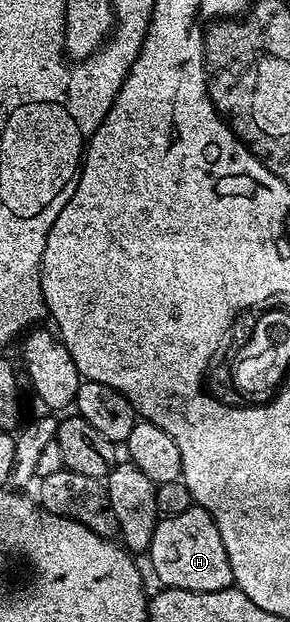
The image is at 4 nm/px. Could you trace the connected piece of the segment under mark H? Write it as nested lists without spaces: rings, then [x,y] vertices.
[[[197,504],[180,516],[159,517],[148,551],[156,576],[163,587],[172,590],[195,590],[201,594],[231,589],[234,573],[224,548],[224,540],[209,510]]]

